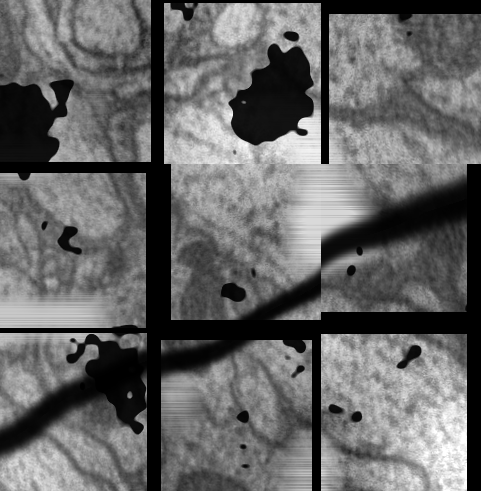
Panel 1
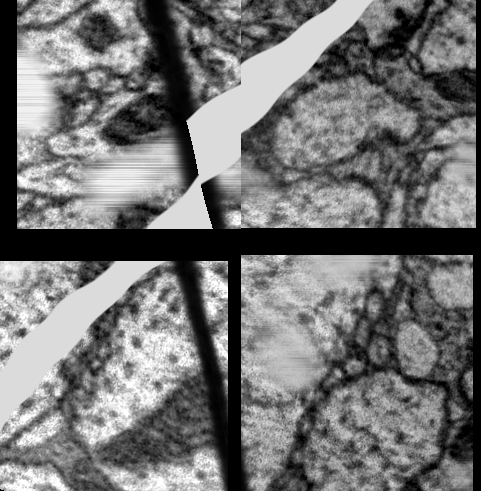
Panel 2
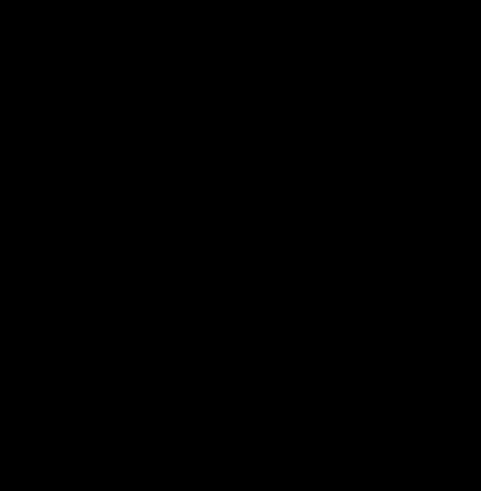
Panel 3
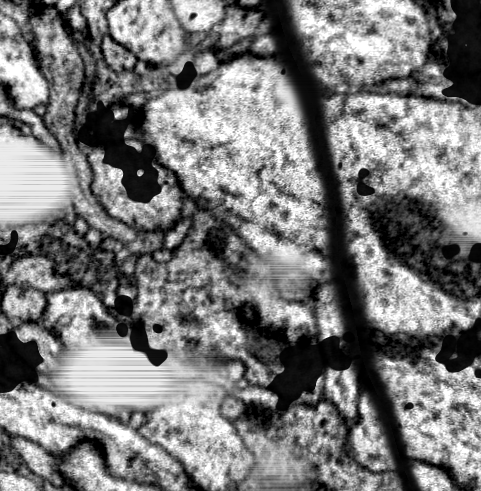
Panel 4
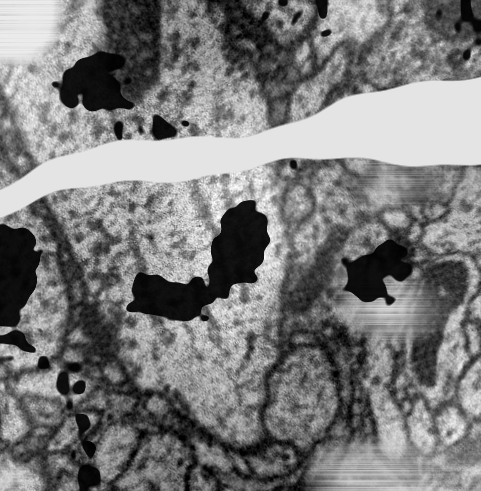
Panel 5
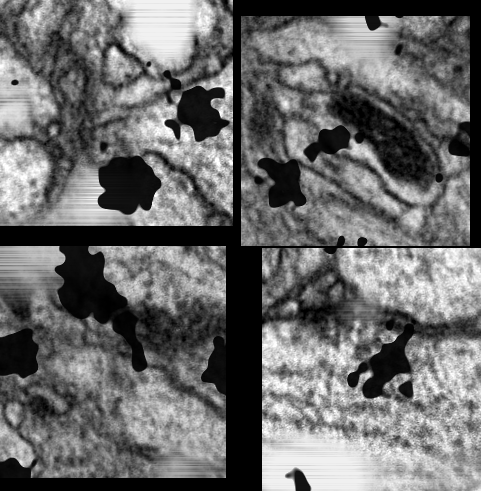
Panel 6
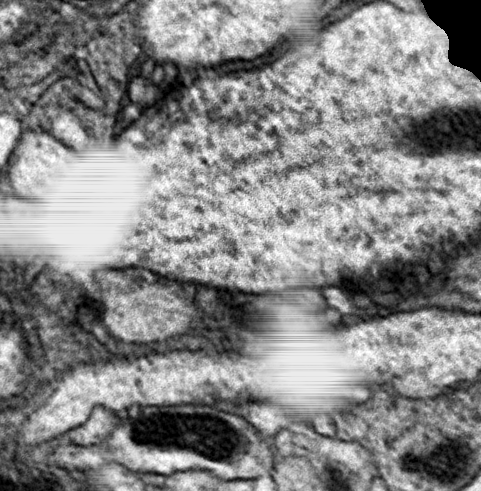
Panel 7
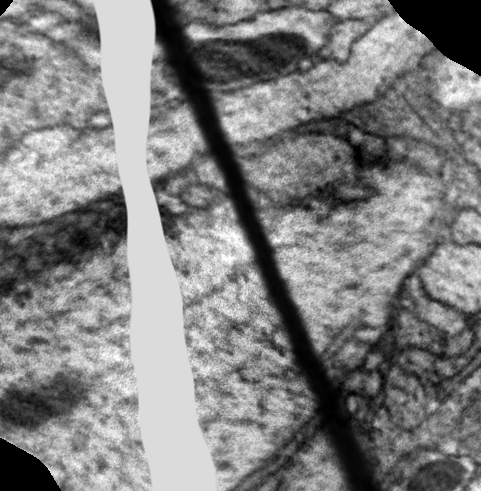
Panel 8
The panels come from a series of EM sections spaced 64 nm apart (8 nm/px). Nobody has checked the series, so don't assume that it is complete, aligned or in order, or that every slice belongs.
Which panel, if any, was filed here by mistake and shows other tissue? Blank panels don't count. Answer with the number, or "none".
none

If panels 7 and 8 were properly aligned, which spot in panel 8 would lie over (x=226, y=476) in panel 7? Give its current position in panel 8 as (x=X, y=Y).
(x=192, y=28)

